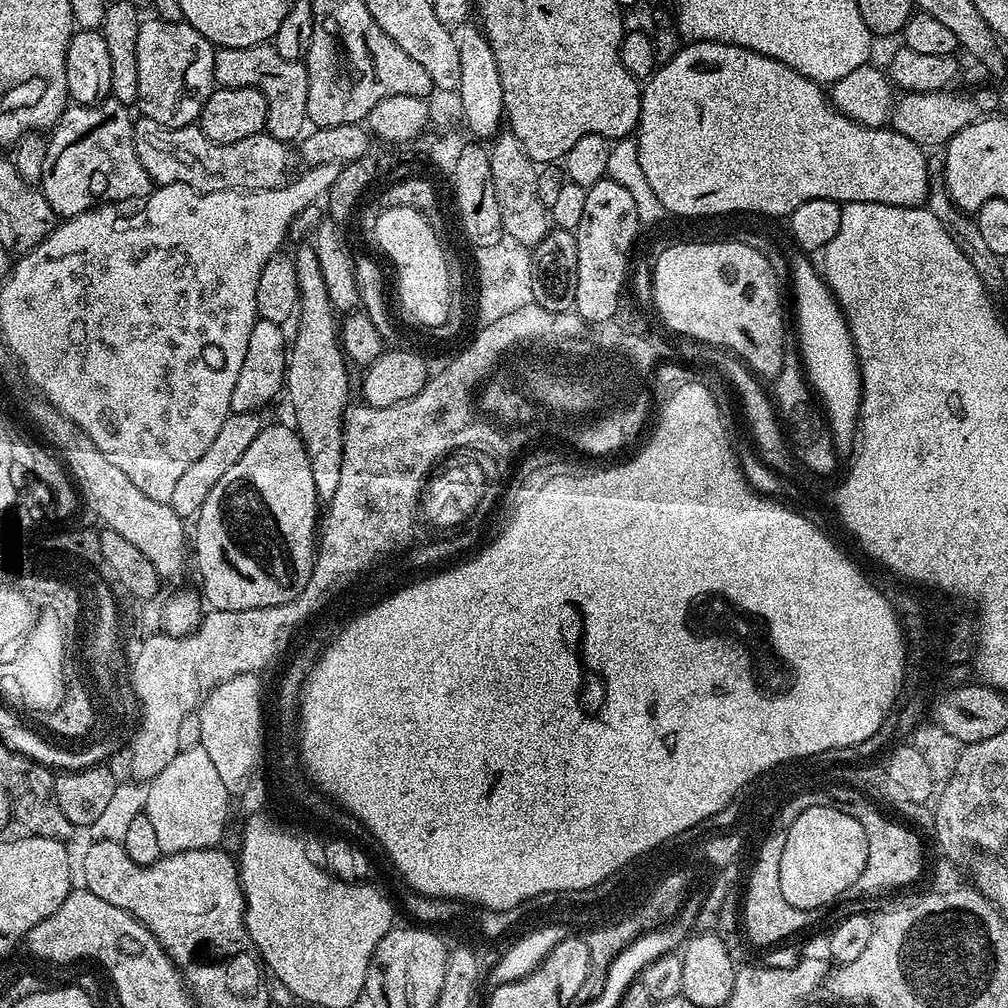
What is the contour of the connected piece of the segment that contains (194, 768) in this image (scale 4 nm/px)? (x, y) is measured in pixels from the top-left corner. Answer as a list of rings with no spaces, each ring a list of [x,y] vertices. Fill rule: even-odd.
[[[201,746],[185,747],[147,787],[149,797],[144,812],[154,826],[161,853],[215,848],[221,843],[224,827],[228,824],[230,795],[218,778],[217,768]]]

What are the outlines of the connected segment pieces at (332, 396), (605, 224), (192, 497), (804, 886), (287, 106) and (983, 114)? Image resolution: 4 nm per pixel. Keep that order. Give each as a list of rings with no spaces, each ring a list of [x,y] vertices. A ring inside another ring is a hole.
[[[304,242],[292,256],[294,270],[298,274],[298,294],[300,307],[296,337],[290,340],[288,368],[284,372],[284,388],[288,392],[288,404],[292,407],[294,427],[300,433],[306,454],[310,458],[310,474],[314,474],[314,490],[321,501],[329,502],[338,490],[338,482],[342,475],[342,454],[344,453],[344,421],[349,411],[348,404],[348,371],[350,365],[344,355],[344,347],[340,345],[340,324],[336,307],[330,302],[330,294],[326,294],[326,281],[322,278],[322,266],[318,266],[318,258],[311,243]]]
[[[605,178],[588,189],[582,222],[578,222],[575,230],[578,242],[578,290],[574,311],[589,325],[608,324],[618,310],[622,301],[620,291],[626,288],[630,276],[628,255],[640,231],[642,225],[638,210],[634,210],[634,198],[623,186]]]
[[[232,412],[226,418],[226,422],[222,422],[214,442],[210,442],[210,447],[202,453],[202,458],[197,458],[186,469],[170,494],[167,503],[174,510],[174,514],[180,516],[181,520],[188,522],[199,514],[202,510],[202,502],[206,502],[210,490],[214,490],[215,484],[226,475],[226,470],[230,470],[230,466],[234,466],[234,462],[238,462],[238,458],[242,458],[242,454],[246,454],[250,442],[254,442],[254,438],[258,438],[260,433],[262,427],[260,418],[254,412]]]
[[[813,806],[794,819],[786,836],[780,863],[782,895],[790,906],[807,910],[843,897],[862,872],[867,853],[866,830],[862,830],[855,816],[830,806]]]
[[[271,43],[245,48],[216,48],[214,78],[221,88],[257,88],[266,98],[266,131],[285,142],[299,141],[305,135],[308,119],[308,65],[287,60]]]
[[[976,88],[972,93],[952,92],[905,92],[895,101],[890,117],[892,131],[910,138],[910,142],[919,144],[925,149],[932,150],[939,146],[947,145],[967,126],[991,117],[992,112],[999,106],[1000,100],[992,88]]]

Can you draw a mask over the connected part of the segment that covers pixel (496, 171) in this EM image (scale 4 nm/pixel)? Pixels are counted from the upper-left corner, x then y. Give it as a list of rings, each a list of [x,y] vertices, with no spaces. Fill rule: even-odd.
[[[504,130],[488,148],[490,178],[494,178],[494,198],[498,198],[498,214],[502,214],[505,237],[517,246],[531,250],[550,231],[550,212],[538,198],[538,166],[522,150],[522,142],[510,130]]]

